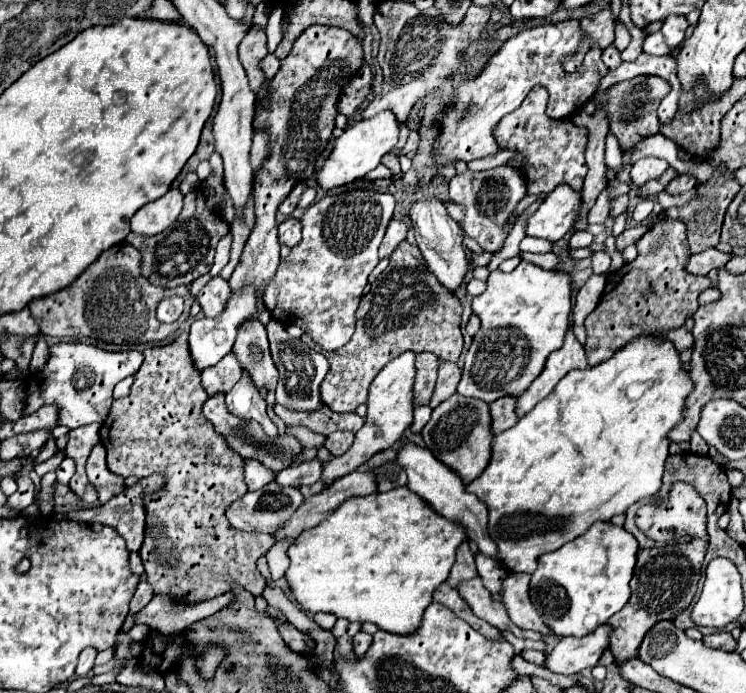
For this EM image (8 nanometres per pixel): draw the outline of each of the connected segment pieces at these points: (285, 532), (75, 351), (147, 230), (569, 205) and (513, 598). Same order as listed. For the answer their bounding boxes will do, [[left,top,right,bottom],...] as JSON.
[[275,471,377,539],[23,343,143,429],[131,189,183,237],[527,183,581,243],[501,573,547,635]]

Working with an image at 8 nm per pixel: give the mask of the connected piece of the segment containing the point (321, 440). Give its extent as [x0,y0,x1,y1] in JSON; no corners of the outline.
[287,427,325,449]

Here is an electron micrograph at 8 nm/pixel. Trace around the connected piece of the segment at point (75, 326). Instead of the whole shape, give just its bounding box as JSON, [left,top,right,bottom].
[29,243,195,345]

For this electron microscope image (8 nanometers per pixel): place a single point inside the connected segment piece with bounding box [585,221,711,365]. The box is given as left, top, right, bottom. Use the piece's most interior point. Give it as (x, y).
(654, 293)

